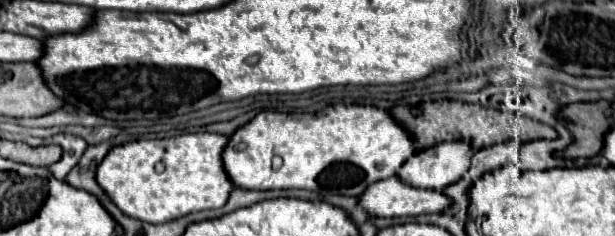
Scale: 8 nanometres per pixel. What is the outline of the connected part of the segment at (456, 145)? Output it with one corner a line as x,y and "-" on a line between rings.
450,141
450,143
440,143
436,147
430,149
422,149
418,153
414,153
400,169
398,175
402,179
408,179
408,183
412,183
412,187
428,187
428,189
442,189
448,187
452,183
456,183
458,179
462,179
476,161
476,153
478,149
474,149
468,141

